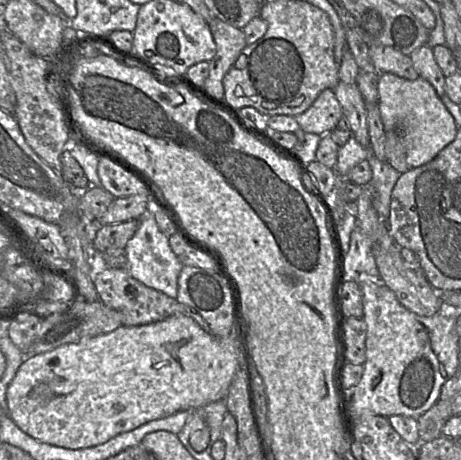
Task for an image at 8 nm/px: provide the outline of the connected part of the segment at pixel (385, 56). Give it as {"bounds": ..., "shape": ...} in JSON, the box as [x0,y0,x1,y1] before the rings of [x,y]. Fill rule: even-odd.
{"bounds":[370,46,420,80],"shape":[[[371,46],[370,57],[377,73],[392,73],[408,80],[420,77],[411,57],[393,47]]]}

